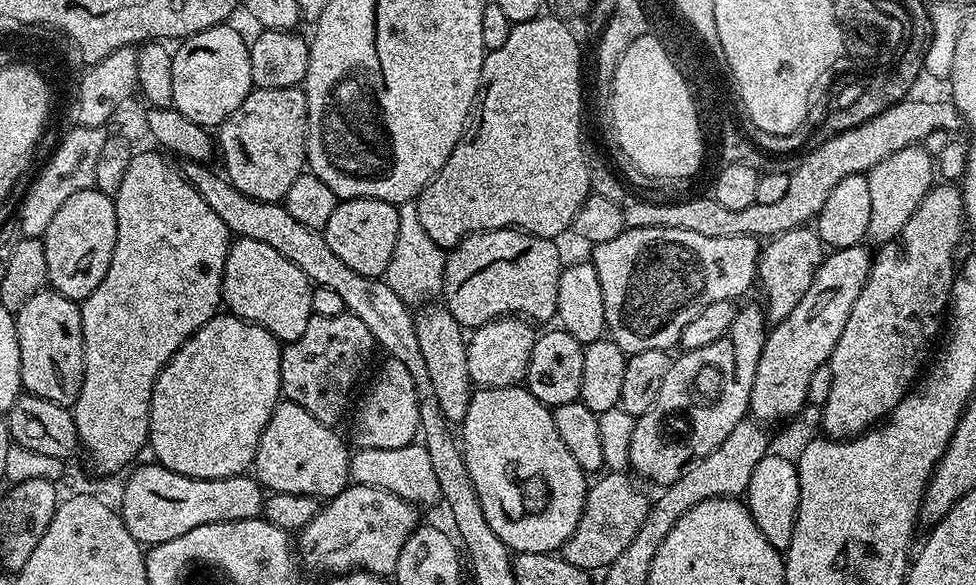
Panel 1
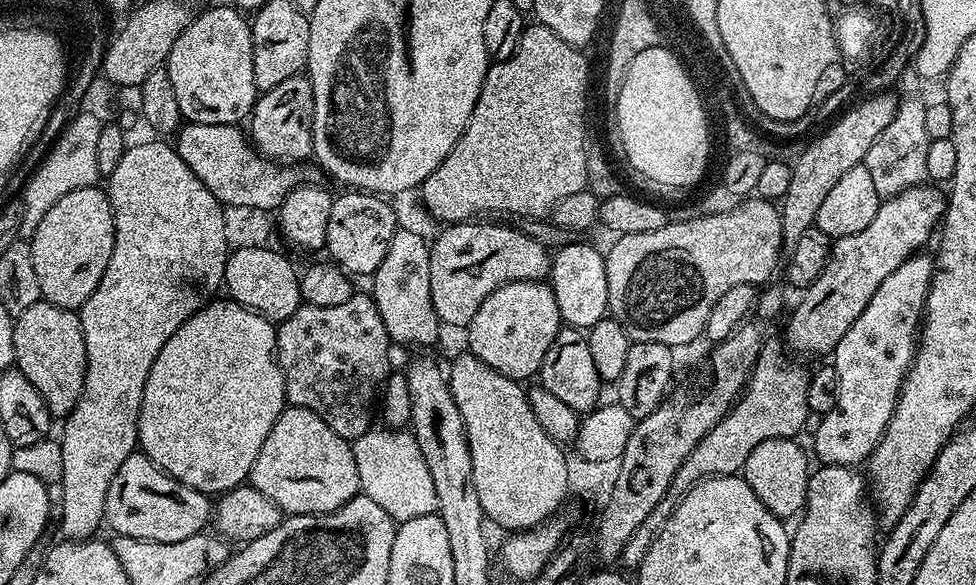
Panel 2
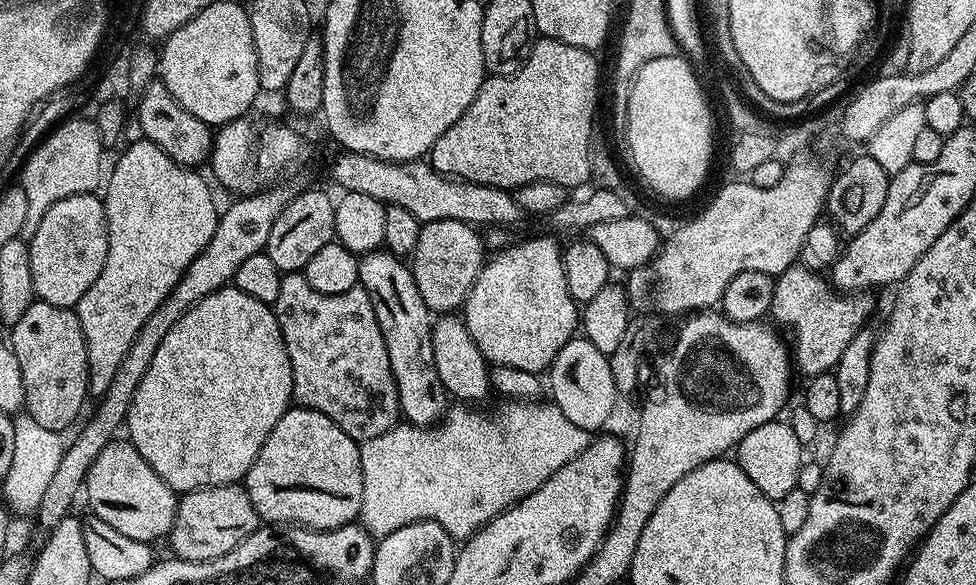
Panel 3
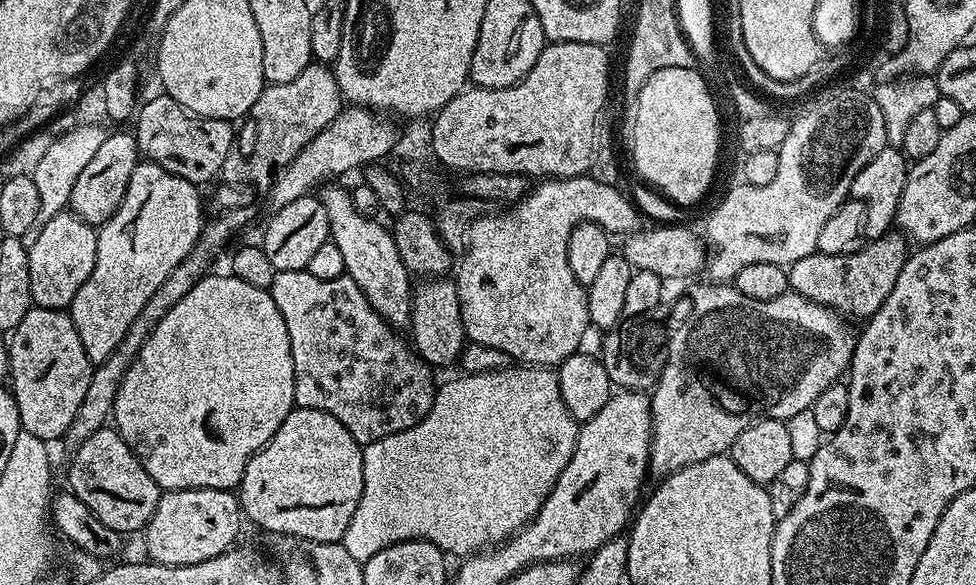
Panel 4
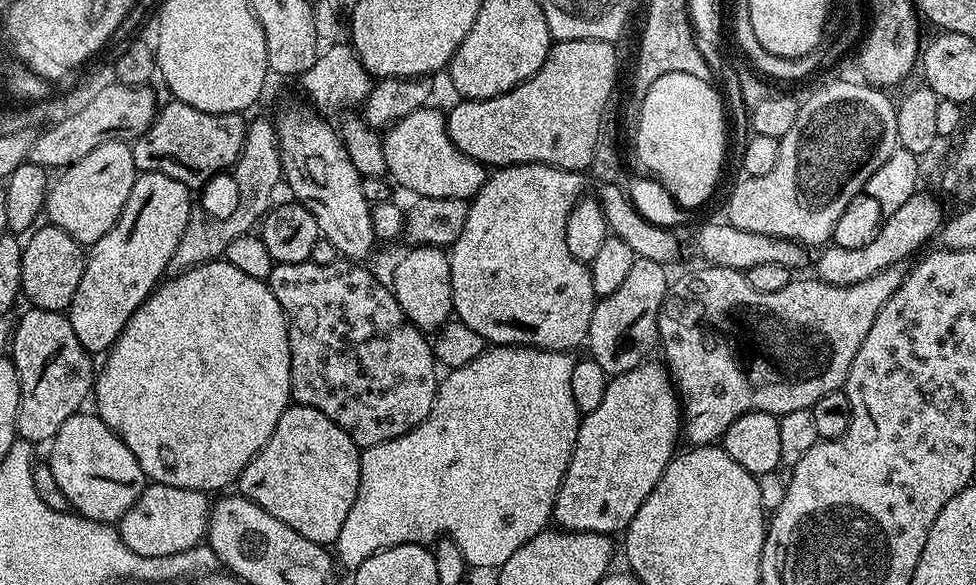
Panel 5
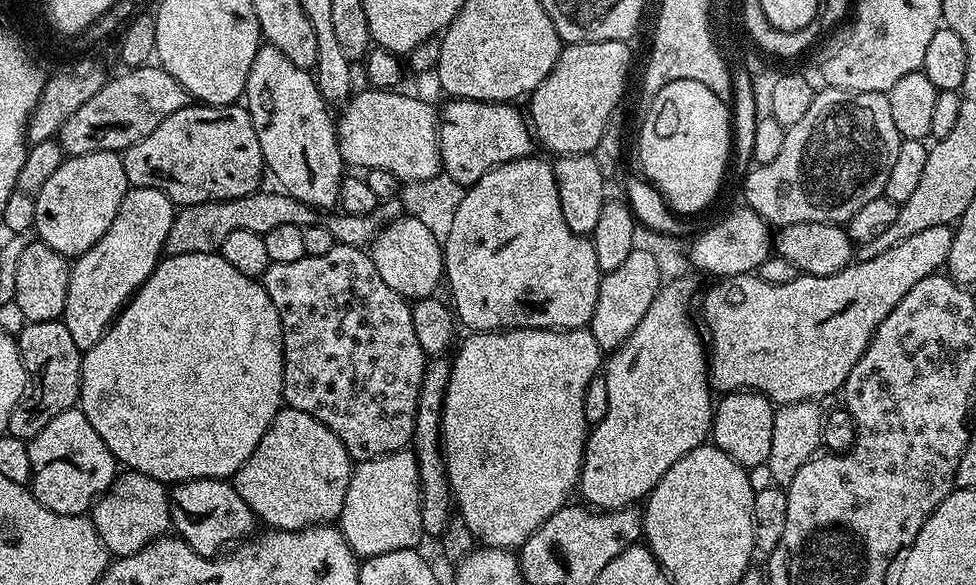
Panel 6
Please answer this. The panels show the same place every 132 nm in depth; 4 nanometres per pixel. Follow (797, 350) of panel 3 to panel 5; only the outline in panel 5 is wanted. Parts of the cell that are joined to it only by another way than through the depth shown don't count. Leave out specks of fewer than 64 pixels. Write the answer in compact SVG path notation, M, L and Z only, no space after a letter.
M924 190L917 191L916 195L911 196L902 206L898 206L898 210L894 210L894 214L890 214L885 219L880 225L874 242L869 242L866 246L858 246L858 250L846 250L835 246L825 247L821 251L825 252L816 260L815 275L828 284L838 286L850 286L862 282L890 266L907 261L907 256L915 257L921 251L919 248L931 236L933 239L939 233L945 219L946 211L944 212L943 206L934 197L927 196Z

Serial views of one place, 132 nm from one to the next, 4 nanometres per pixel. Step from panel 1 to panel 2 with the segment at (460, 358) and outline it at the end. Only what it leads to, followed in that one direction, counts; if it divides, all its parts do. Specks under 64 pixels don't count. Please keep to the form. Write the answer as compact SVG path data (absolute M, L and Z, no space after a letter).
M397 227L382 266L370 277L370 295L378 306L378 314L388 331L393 345L417 344L420 350L428 347L440 336L442 325L430 298L430 244L420 232L412 228Z

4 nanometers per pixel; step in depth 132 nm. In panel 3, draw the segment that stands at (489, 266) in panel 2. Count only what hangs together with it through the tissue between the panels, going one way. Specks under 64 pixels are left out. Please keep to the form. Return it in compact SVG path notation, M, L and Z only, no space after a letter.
M439 220L429 224L421 224L416 248L410 257L410 267L414 274L414 282L418 286L418 294L422 294L422 302L433 314L452 314L468 299L468 291L474 286L478 274L484 269L486 255L484 244L475 227L457 220Z

